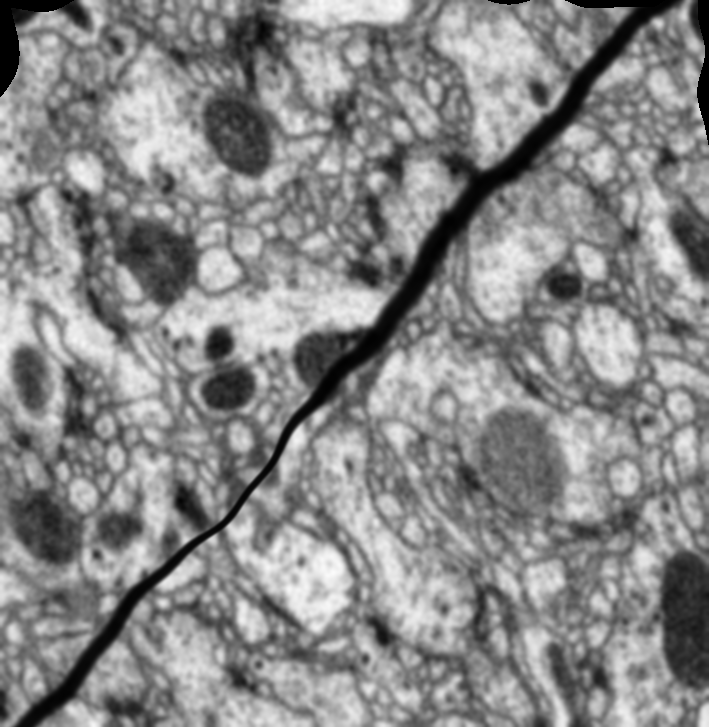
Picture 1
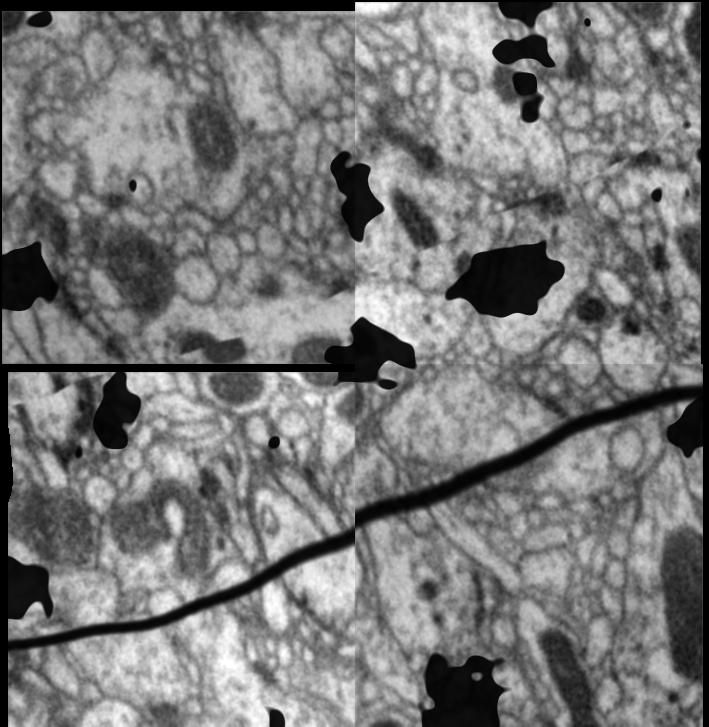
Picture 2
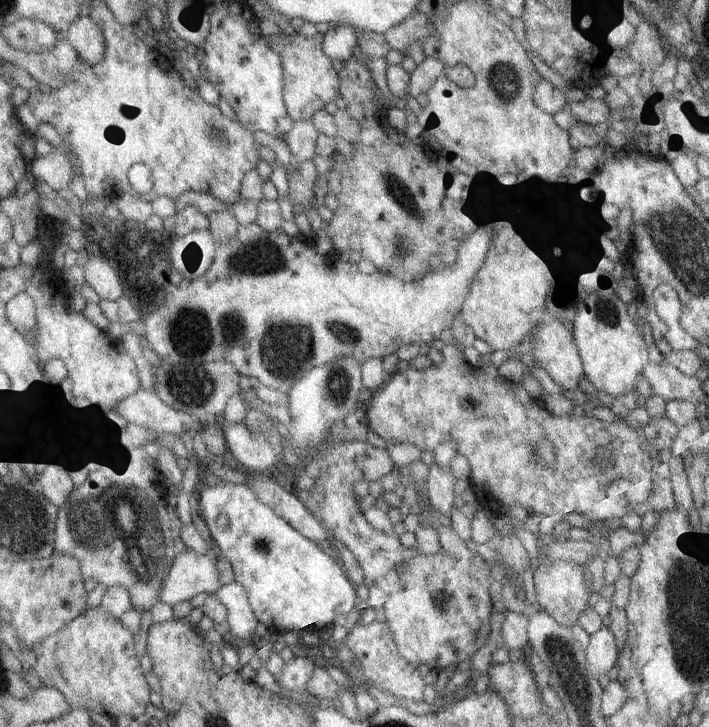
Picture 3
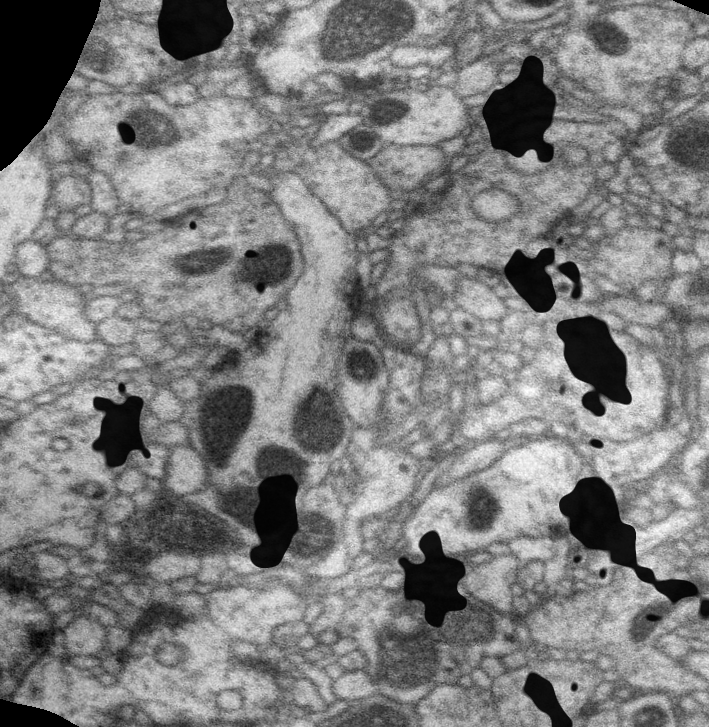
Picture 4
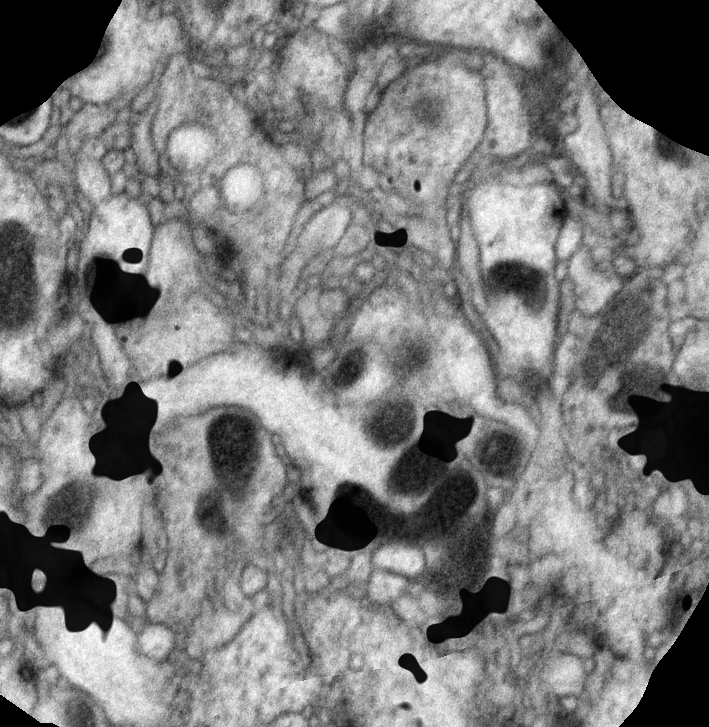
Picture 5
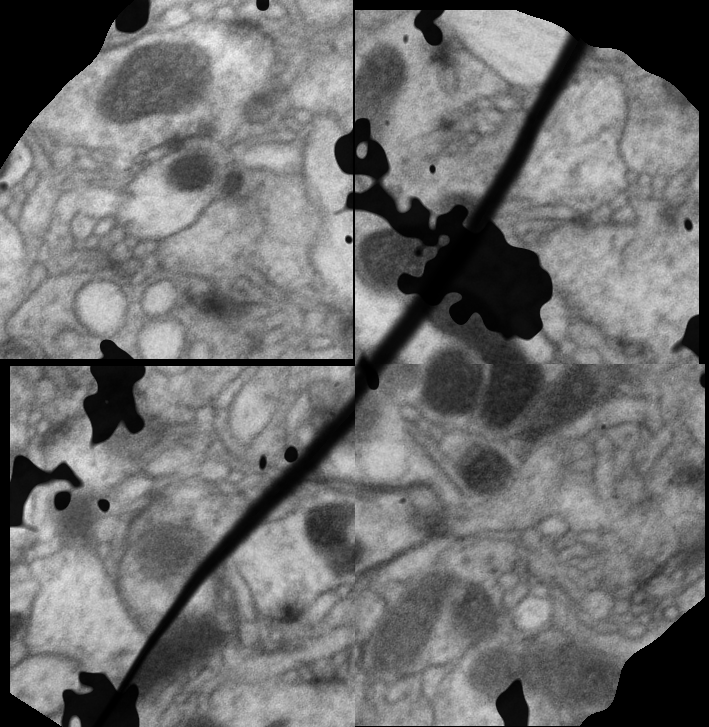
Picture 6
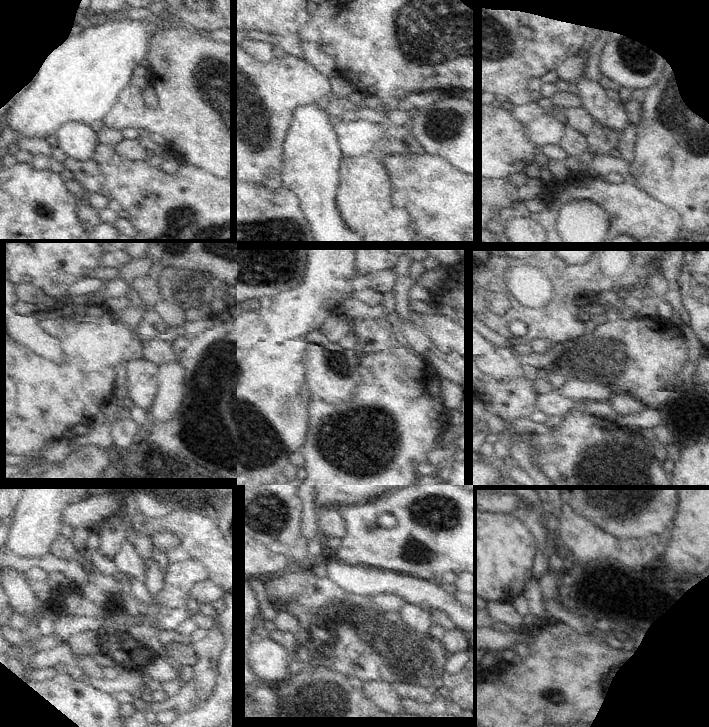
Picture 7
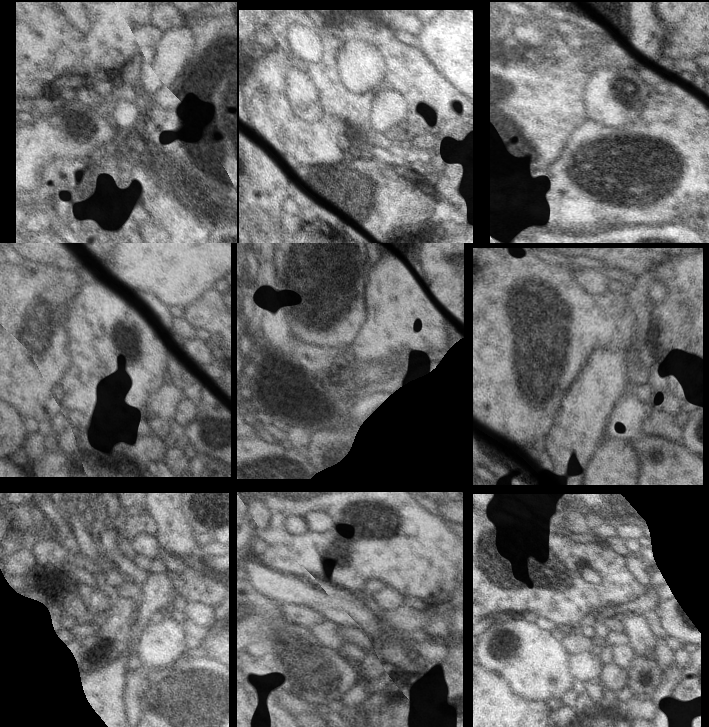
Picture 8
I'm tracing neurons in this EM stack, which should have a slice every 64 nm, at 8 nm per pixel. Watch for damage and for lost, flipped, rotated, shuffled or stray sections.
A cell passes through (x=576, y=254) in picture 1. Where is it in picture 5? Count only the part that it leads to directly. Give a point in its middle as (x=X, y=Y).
(x=106, y=341)

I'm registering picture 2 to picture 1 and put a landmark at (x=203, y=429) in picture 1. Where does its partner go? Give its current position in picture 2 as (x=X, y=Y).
(x=226, y=421)

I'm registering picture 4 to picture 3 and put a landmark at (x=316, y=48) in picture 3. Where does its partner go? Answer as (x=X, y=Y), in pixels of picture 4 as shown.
(x=28, y=286)

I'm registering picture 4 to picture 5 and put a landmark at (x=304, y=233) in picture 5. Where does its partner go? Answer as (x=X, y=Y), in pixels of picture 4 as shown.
(x=460, y=275)

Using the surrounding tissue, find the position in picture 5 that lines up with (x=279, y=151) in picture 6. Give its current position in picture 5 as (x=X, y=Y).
(x=112, y=370)

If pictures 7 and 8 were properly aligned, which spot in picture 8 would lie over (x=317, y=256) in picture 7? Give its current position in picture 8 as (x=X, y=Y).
(x=638, y=26)

